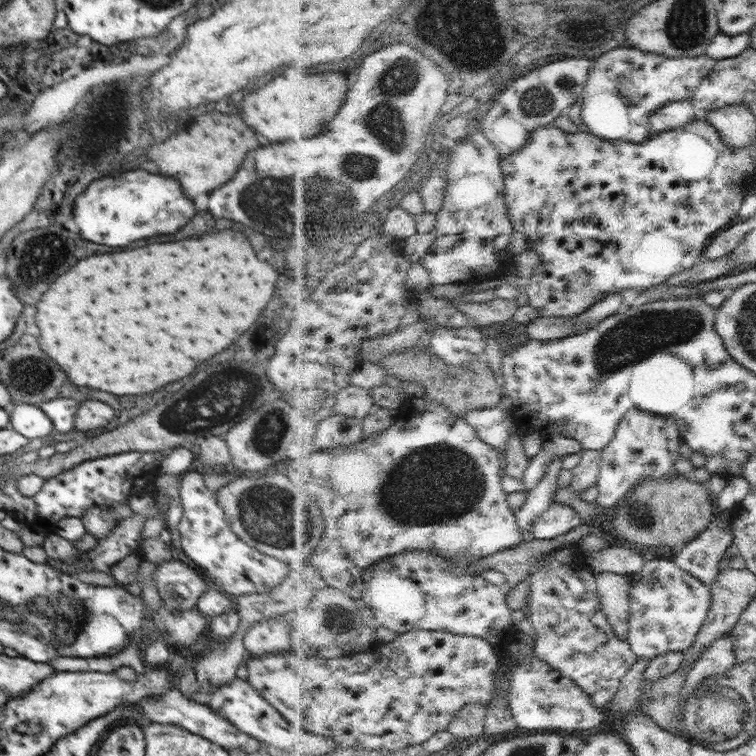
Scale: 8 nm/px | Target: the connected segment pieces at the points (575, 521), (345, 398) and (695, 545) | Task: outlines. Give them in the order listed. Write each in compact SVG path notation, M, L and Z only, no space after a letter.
M556 502L534 524L534 536L536 539L553 539L572 533L582 524L585 524L585 521L580 512L566 504Z
M350 384L336 396L331 409L349 417L365 420L373 412L375 406L371 389Z
M717 522L702 535L680 547L674 561L686 572L712 585L722 573L722 559L734 545L733 529L718 526Z

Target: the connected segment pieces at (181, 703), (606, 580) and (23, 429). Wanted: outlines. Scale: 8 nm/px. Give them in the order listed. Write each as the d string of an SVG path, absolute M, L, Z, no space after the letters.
M178 688L168 691L158 699L146 699L138 703L138 705L140 705L138 710L142 712L142 716L150 720L150 722L176 725L184 730L188 730L188 732L193 732L193 734L210 740L213 744L224 748L228 752L232 748L240 748L243 752L246 752L246 754L252 752L273 752L264 744L258 742L258 740L244 734L244 732L240 732L240 729L234 726L232 722L228 722L226 718L222 718L222 714L214 712L210 706L192 701L183 695Z
M603 572L597 575L597 580L601 600L614 631L619 638L630 641L632 577L622 573Z
M24 406L24 408L12 408L10 412L10 426L21 436L26 438L42 438L55 430L52 420L46 418L46 414L38 406Z

